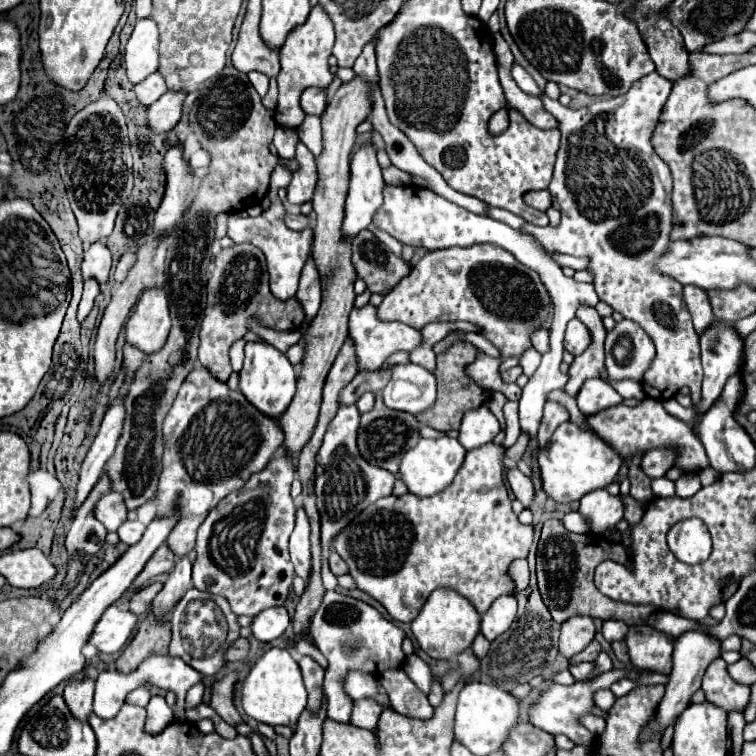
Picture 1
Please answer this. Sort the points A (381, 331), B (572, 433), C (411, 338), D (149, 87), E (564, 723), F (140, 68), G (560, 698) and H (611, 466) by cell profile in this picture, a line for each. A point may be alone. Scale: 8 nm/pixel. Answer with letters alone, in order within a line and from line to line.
A C
B H
D
E G
F

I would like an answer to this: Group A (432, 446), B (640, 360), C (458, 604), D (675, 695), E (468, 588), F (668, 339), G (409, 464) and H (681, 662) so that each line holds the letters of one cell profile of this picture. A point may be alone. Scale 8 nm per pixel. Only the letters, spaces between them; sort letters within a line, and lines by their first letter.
A G
B
C
D H
E
F

